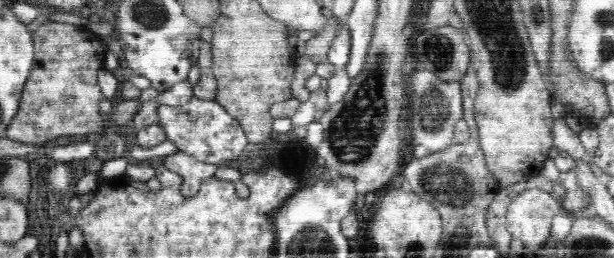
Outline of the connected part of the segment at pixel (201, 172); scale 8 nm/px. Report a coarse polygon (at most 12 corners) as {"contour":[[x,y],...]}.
{"contour":[[178,151],[163,166],[183,177],[181,191],[196,195],[218,164]]}

